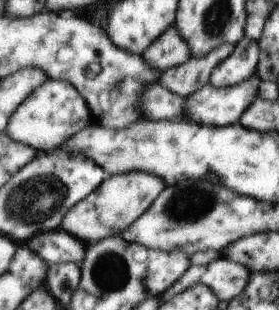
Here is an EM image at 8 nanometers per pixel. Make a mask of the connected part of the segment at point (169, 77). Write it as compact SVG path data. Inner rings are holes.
M222 44L203 58L190 57L184 65L159 74L157 82L179 98L189 97L191 93L205 88L210 82L210 74L220 61L225 60L238 48L239 45Z

